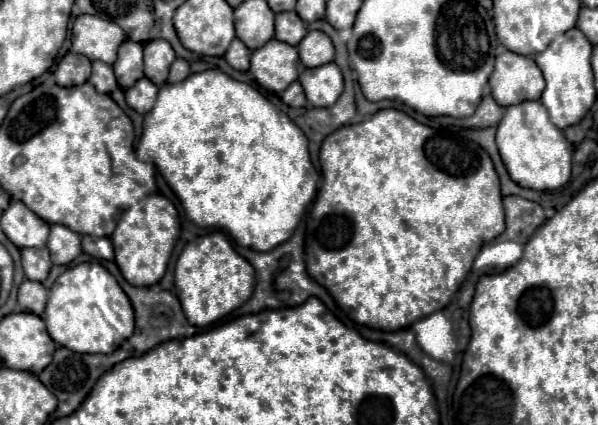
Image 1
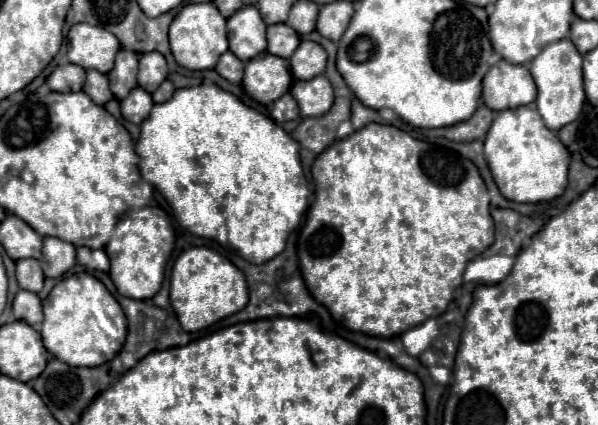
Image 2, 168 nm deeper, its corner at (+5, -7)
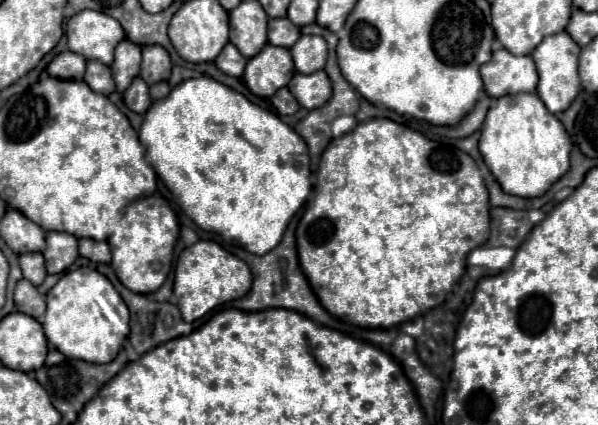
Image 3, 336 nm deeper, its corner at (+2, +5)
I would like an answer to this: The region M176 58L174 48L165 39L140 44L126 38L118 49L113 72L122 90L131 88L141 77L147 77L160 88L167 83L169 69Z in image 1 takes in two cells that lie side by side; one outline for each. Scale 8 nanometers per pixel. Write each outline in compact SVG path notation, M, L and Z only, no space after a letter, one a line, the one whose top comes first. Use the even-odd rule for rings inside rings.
M126 38L118 49L116 61L113 63L113 72L122 90L131 88L141 77L145 77L143 44Z
M153 39L143 44L144 75L154 85L167 83L169 69L177 58L174 48L165 39Z

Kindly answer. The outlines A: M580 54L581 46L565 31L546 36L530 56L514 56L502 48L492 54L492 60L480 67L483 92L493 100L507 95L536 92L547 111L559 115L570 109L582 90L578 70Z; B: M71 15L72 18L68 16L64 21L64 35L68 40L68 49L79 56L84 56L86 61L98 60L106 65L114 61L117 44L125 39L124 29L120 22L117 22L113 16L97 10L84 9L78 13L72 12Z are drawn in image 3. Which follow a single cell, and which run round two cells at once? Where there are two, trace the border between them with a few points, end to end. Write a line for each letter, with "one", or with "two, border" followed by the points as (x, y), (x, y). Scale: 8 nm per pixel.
A: two, border (530, 55), (538, 76), (536, 91)
B: one

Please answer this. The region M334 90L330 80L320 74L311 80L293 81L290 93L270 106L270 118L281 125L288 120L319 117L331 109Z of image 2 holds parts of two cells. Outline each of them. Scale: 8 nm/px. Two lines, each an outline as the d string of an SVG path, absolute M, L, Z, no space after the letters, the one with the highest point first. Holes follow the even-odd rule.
M324 74L311 80L293 81L290 93L299 106L301 118L319 117L331 109L334 103L333 87Z
M285 93L284 96L281 96L281 98L277 99L277 101L270 106L270 118L278 125L288 120L301 120L299 106L295 98L291 96L291 93Z

